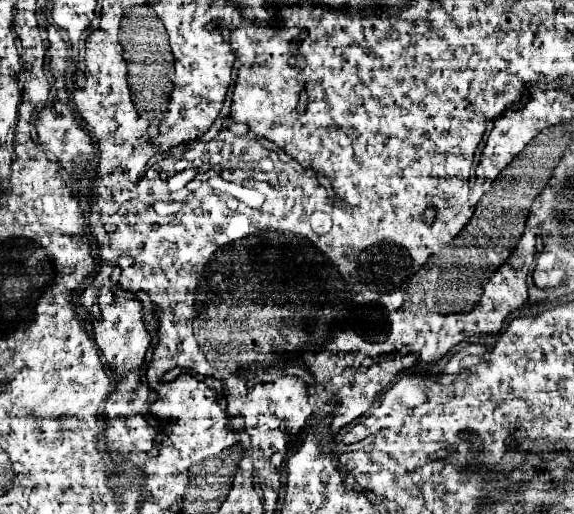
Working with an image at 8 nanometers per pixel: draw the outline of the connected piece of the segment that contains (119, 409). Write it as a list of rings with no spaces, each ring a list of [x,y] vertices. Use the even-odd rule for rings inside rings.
[[[105,287],[101,289],[99,295],[99,307],[101,307],[101,323],[95,325],[95,343],[103,351],[107,363],[111,369],[117,371],[117,391],[115,395],[109,397],[105,405],[105,417],[133,417],[141,415],[141,410],[145,403],[136,394],[136,389],[140,383],[140,375],[136,372],[129,372],[131,369],[141,369],[145,365],[145,353],[151,347],[151,333],[147,331],[147,323],[143,319],[143,303],[139,299],[121,299],[121,297],[109,297],[103,295]],[[126,390],[135,390],[135,394],[130,393],[132,399],[128,399]],[[117,397],[119,401],[111,401]]]

